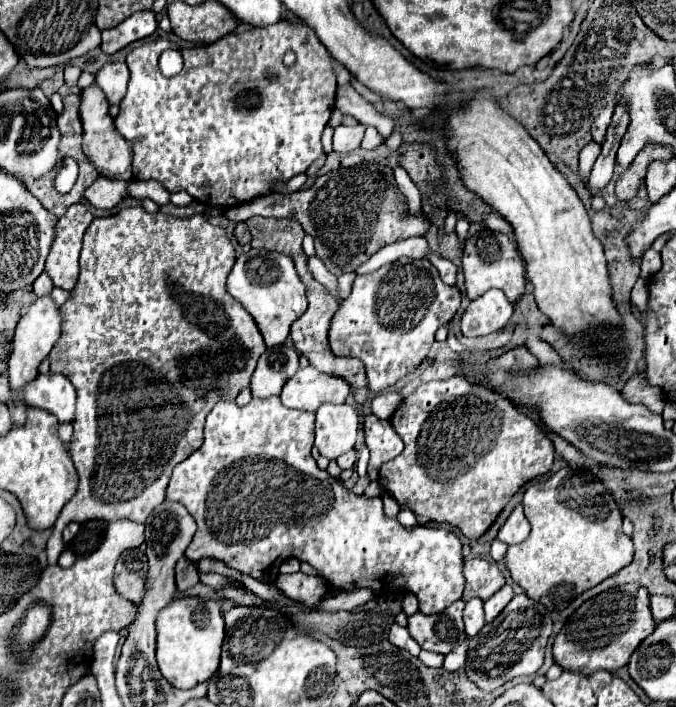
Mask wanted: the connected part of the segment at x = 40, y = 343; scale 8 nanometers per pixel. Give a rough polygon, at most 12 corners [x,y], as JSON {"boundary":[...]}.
{"boundary":[[51,294],[21,316],[9,382],[37,376],[61,336],[61,310]]}

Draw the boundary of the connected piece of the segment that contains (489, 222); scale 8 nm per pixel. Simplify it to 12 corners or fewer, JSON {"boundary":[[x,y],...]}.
{"boundary":[[491,214],[485,218],[485,226],[503,232],[515,242],[513,226],[499,216]]}

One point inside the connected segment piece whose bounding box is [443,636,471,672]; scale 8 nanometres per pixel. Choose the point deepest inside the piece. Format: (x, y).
(456, 659)

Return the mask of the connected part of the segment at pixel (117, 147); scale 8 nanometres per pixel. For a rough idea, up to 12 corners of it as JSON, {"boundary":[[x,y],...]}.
{"boundary":[[81,92],[85,156],[101,176],[131,180],[132,142],[113,126],[105,94]]}

